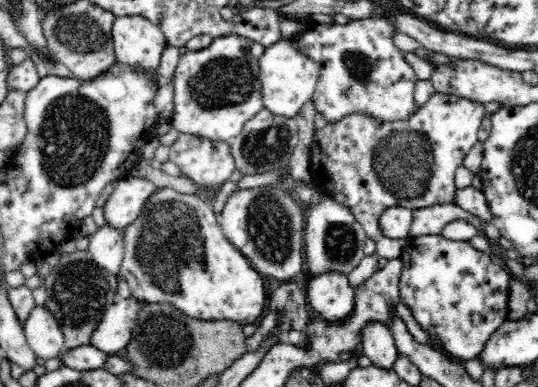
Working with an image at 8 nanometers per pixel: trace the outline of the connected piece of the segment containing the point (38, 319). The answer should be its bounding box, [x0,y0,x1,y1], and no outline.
[22,305,64,358]

